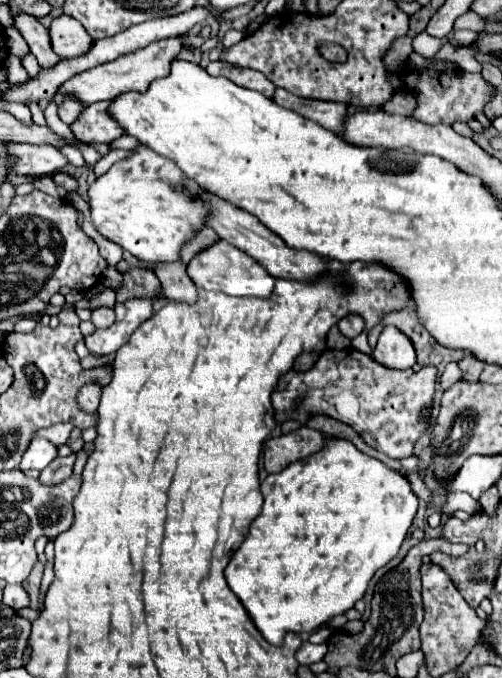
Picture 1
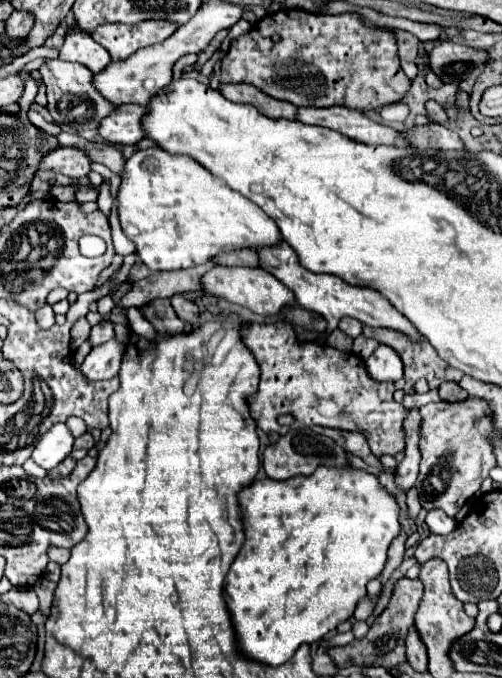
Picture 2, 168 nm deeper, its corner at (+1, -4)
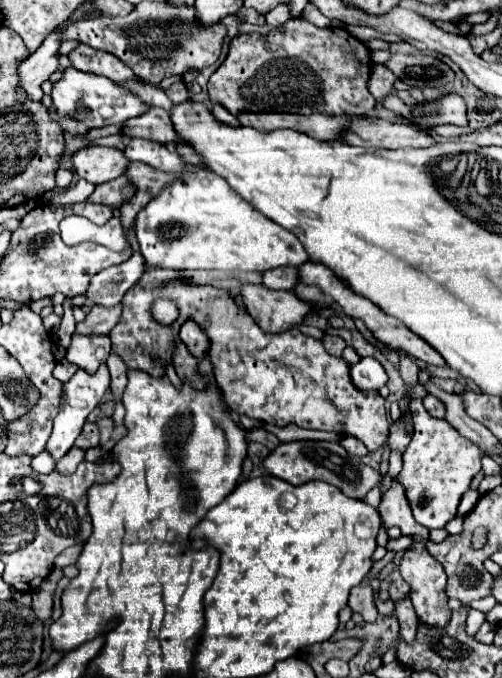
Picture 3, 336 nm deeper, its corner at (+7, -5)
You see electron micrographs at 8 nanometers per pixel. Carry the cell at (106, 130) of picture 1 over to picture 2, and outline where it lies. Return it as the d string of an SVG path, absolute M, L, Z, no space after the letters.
M122 104L100 124L100 136L112 144L138 144L146 138L142 130L142 114L146 106Z

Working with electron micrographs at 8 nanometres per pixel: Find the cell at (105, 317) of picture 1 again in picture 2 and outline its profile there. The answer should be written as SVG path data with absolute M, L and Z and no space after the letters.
M106 320L106 322L98 324L98 326L92 326L92 332L88 336L88 342L94 348L94 346L100 346L100 344L106 344L112 338L114 338L114 326L112 326L112 322Z

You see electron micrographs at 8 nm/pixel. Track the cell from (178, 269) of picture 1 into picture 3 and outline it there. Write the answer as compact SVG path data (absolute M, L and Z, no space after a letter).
M192 319L184 321L184 325L180 327L180 339L188 345L188 349L190 349L190 353L194 357L202 357L206 353L206 349L208 349L206 333Z

